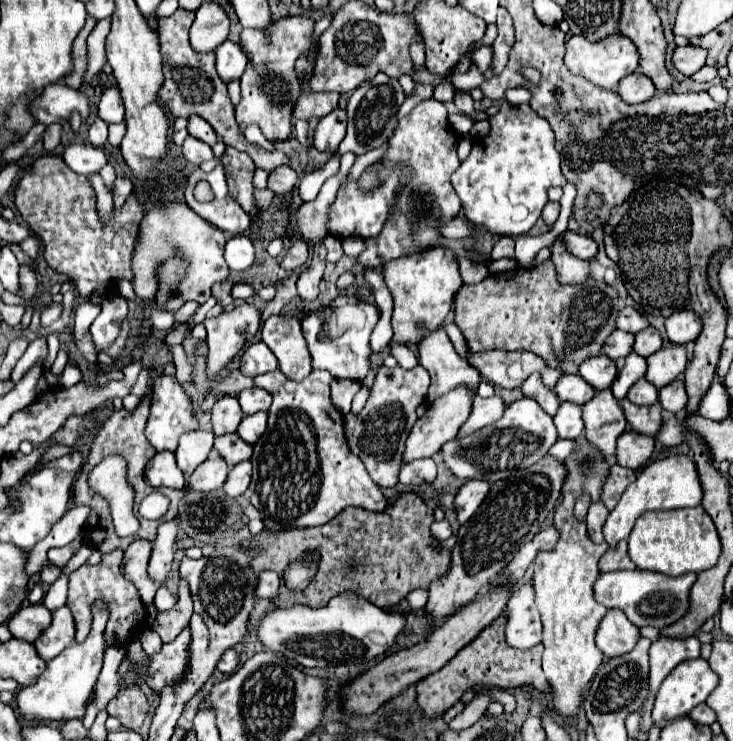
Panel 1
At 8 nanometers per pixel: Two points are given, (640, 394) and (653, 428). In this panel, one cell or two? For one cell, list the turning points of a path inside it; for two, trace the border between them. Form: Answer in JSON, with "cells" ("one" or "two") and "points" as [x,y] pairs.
{"cells":"two","points":[[626,397],[628,400],[630,400],[630,402],[633,402],[638,406],[651,406],[652,404],[655,404],[658,401]]}

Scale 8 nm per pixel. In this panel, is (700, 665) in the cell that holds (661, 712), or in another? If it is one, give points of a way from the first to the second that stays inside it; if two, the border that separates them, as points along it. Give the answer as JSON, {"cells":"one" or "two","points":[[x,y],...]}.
{"cells":"one","points":[[682,691]]}

